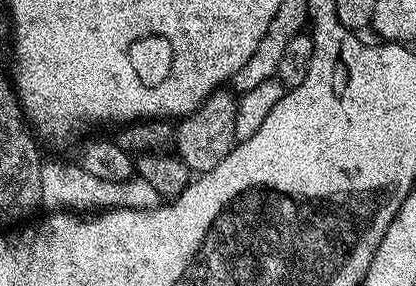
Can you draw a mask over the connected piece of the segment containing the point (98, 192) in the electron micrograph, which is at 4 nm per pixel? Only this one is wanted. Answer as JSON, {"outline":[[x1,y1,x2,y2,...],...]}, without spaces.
{"outline":[[44,161,41,168,41,202,40,205,51,212,60,210,74,210,83,212,83,209,125,209,149,210,160,205,161,197,157,190,147,180,134,176,123,182,107,182,86,173,78,164]]}

